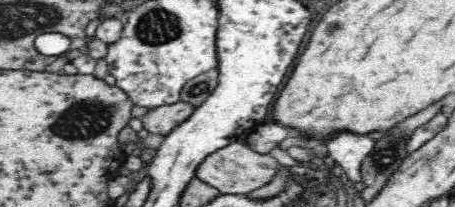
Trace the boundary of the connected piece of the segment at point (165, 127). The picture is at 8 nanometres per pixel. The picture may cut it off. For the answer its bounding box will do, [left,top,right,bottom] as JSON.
[142,100,197,135]

